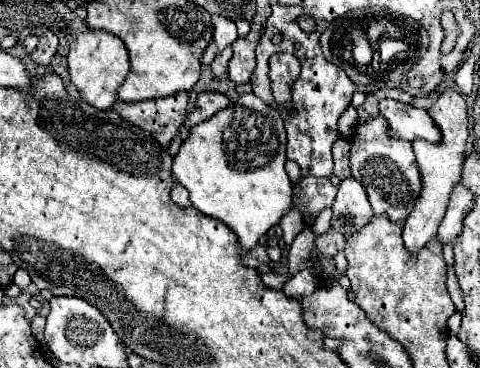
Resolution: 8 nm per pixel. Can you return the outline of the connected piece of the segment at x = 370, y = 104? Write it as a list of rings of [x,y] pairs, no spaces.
[[[389,88],[377,90],[377,92],[373,92],[373,94],[367,94],[365,104],[361,104],[361,106],[357,108],[357,112],[359,112],[359,122],[361,122],[361,124],[367,122],[369,118],[375,118],[375,116],[379,114],[377,104],[379,104],[379,100],[383,100],[383,98],[403,100],[403,104],[411,104],[411,94],[407,94],[407,92],[403,92],[403,90],[389,90]]]

